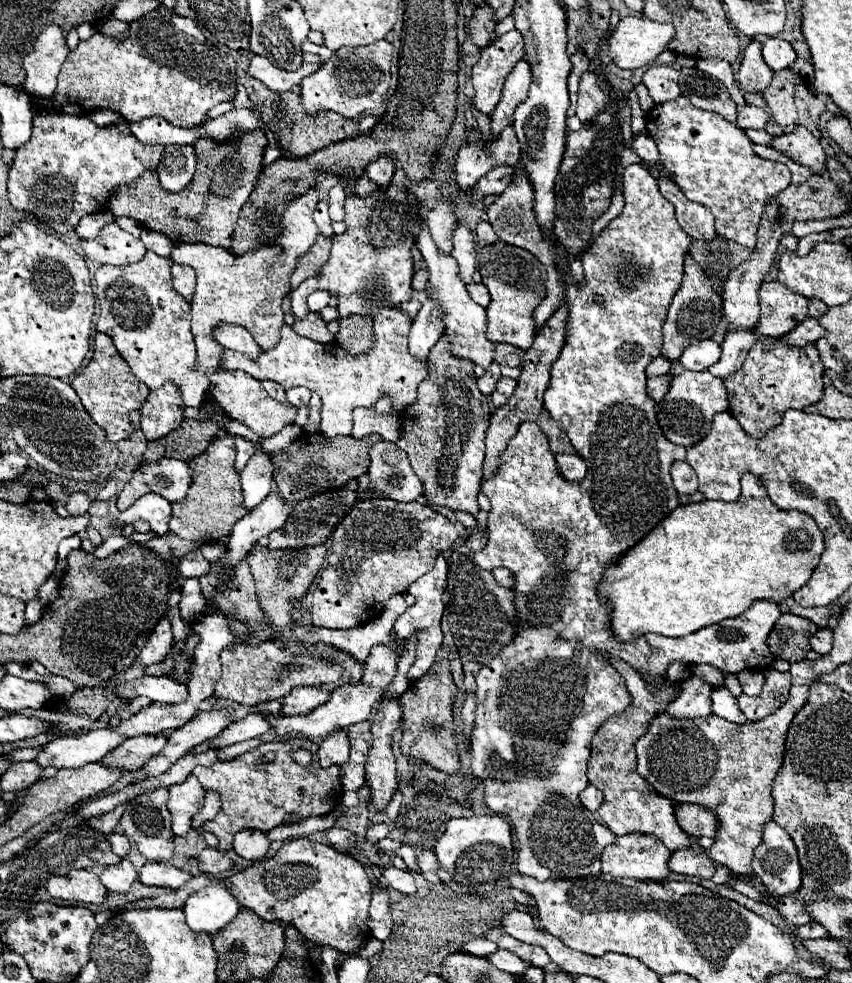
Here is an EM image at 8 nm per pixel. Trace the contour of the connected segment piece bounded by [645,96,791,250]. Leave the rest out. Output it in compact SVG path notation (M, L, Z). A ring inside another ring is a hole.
M679 96L677 100L657 104L653 106L647 116L647 132L655 140L659 148L659 162L667 172L671 172L675 178L675 184L683 190L683 194L697 202L703 204L705 208L711 210L715 216L715 230L725 236L727 240L733 240L741 246L755 248L755 228L759 226L759 216L763 214L763 204L779 194L783 188L791 184L791 172L785 164L765 160L753 152L753 142L747 138L747 134L737 128L735 124L723 120L715 112L699 110L695 108L685 96Z

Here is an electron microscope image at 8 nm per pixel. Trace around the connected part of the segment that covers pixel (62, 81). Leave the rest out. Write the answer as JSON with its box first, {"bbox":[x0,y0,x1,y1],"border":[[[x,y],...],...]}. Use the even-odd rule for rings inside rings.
{"bbox":[31,6,237,128],"border":[[[157,6],[147,16],[129,24],[129,32],[125,38],[117,40],[107,34],[97,32],[89,40],[81,40],[75,50],[69,52],[65,66],[57,78],[57,90],[47,100],[31,100],[33,116],[37,114],[79,114],[85,116],[95,108],[111,108],[123,114],[127,120],[141,120],[149,116],[159,116],[171,122],[173,126],[181,128],[195,128],[199,126],[207,112],[221,104],[235,98],[237,76],[235,76],[235,58],[229,54],[229,48],[211,42],[201,26],[195,20],[183,18],[173,14],[169,8]]]}

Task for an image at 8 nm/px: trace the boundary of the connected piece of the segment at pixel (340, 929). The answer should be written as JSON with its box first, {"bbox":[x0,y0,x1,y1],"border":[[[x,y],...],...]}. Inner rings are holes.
{"bbox":[117,838,371,954],"border":[[[307,838],[289,840],[277,850],[273,858],[261,860],[227,880],[199,874],[191,878],[183,888],[167,896],[137,900],[117,910],[121,912],[135,908],[181,908],[189,894],[195,894],[215,882],[225,884],[233,892],[241,908],[253,910],[267,922],[281,920],[283,924],[291,924],[305,938],[319,946],[331,946],[339,952],[357,954],[357,950],[365,944],[369,936],[367,910],[371,902],[371,886],[365,868],[357,860],[351,860],[351,856],[343,856],[327,844],[319,844]]]}

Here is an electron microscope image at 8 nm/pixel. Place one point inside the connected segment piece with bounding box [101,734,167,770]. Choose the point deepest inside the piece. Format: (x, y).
(133, 752)

